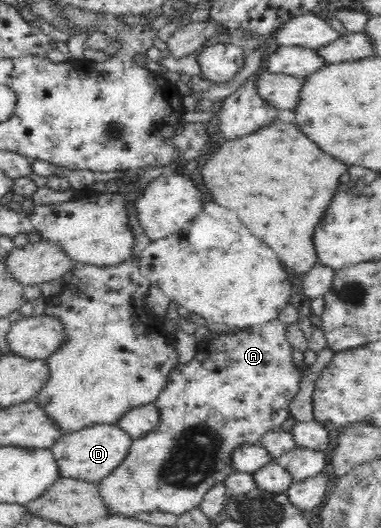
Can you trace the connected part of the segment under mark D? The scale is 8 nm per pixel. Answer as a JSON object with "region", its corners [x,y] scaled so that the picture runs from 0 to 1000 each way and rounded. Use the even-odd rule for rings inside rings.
{"region":[[[307,801],[239,805],[213,814],[171,820],[139,845],[163,903],[205,905],[228,913],[265,913],[339,864],[352,830]]]}

